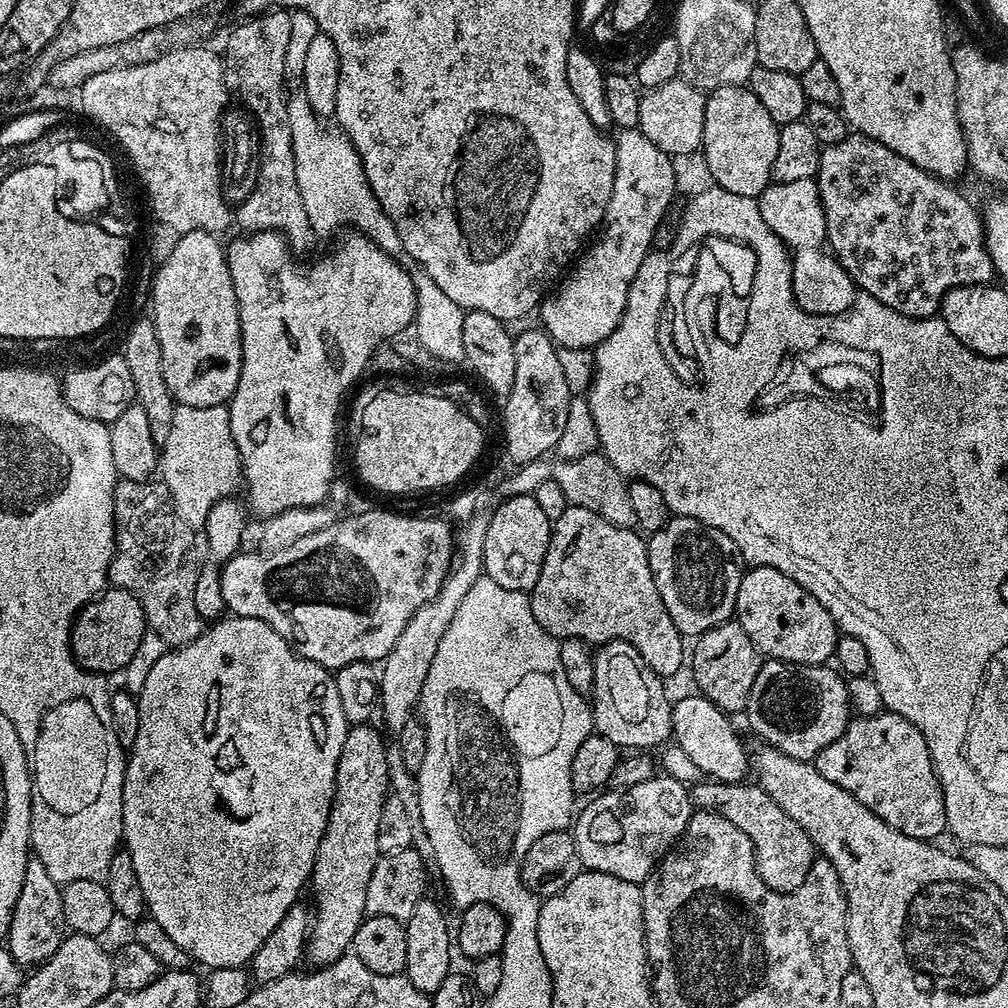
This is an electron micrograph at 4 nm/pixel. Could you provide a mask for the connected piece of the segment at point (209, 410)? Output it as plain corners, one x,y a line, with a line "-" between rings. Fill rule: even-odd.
177,404
174,410
174,423
170,429
170,435
162,446
160,462
158,465
162,483
172,495
172,505
176,513
181,516
193,530
203,529
208,520
212,507
219,500
227,500
233,495
232,492
242,484
240,470
240,455
238,446
234,442
234,434
230,434
230,414
227,404
218,406
186,406

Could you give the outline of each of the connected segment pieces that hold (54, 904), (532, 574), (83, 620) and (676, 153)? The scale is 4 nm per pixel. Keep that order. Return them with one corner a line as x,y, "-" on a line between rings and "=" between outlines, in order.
40,858
29,859
26,876
22,878
22,890
18,890
18,900
12,907
12,917
6,937
6,947
12,959
21,966
45,964
60,948
66,935
66,925
62,914
61,885
42,866
=
535,495
514,496
503,499
500,506
488,516
486,526
486,542
484,543
483,575
489,576
498,586
515,592
531,593
538,582
538,574
542,574
542,562
546,558
546,550
552,537
552,522
538,507
=
115,586
105,587
96,599
91,600
72,623
72,657
88,672
109,674
123,673
144,633
149,631
148,619
144,616
142,602
133,592
=
683,78
666,82
657,88
647,89
640,97
638,127
658,150
673,158
699,153
704,142
704,123
706,122
706,96
699,88

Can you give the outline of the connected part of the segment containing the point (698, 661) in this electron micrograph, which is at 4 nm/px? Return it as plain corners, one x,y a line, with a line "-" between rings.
735,622
719,624
695,637
696,649
690,652
690,668
696,679
699,695
714,702
724,712
743,713
748,707
748,699
754,690
754,678
758,678
758,670
762,663
760,652
750,642
750,634
742,630

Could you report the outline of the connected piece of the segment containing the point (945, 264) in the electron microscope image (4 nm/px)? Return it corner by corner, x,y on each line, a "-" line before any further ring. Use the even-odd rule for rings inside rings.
850,134
842,142
821,147
820,165
816,171
816,185
820,191
820,205
824,207
824,217
826,218
826,244
831,255
836,257
836,261
850,274
857,289
865,296
873,296
882,306
890,306
890,310
898,310
898,314
912,316
916,320
932,318
939,313
940,300
952,288
957,288
963,284
986,284
991,285
996,276
996,267
992,264
992,259
988,253
988,247
984,241
984,222
981,213
976,212
976,208
947,180
941,180
938,176
931,176
926,170
914,166
902,154
894,154
890,146
882,146
882,142
871,140
868,136

